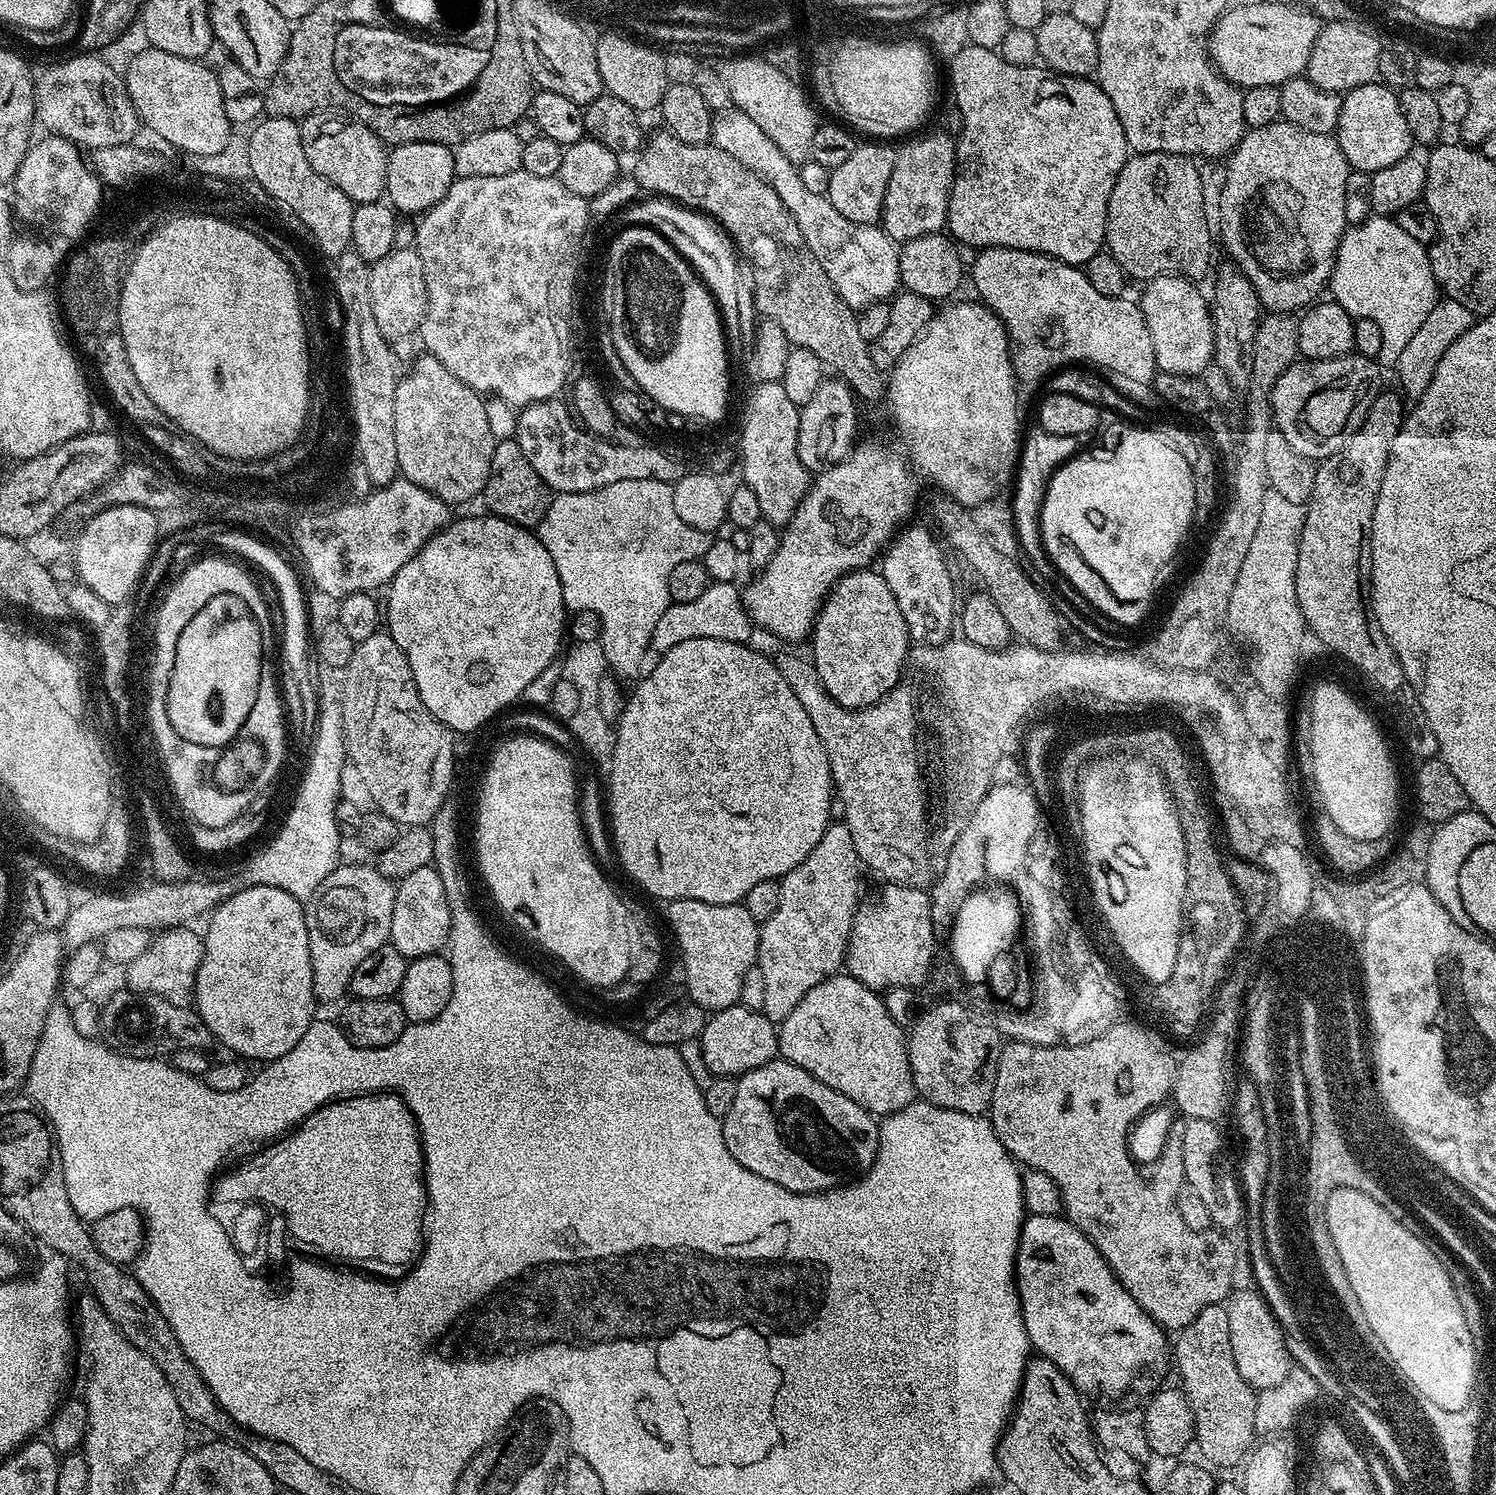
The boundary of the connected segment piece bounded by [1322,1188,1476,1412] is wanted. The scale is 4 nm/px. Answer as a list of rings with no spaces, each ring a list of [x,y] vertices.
[[[1336,1188],[1323,1205],[1324,1216],[1323,1223],[1328,1226],[1328,1233],[1334,1242],[1334,1246],[1338,1250],[1338,1258],[1342,1258],[1342,1266],[1346,1270],[1346,1278],[1350,1282],[1350,1286],[1354,1290],[1354,1294],[1358,1298],[1358,1302],[1362,1306],[1362,1314],[1366,1318],[1366,1322],[1370,1322],[1370,1330],[1372,1335],[1378,1338],[1378,1342],[1382,1342],[1382,1346],[1386,1346],[1386,1350],[1390,1354],[1393,1364],[1400,1371],[1401,1377],[1407,1383],[1414,1386],[1414,1390],[1418,1390],[1418,1394],[1424,1396],[1432,1396],[1432,1401],[1439,1404],[1442,1410],[1460,1412],[1466,1406],[1466,1402],[1470,1402],[1473,1392],[1476,1391],[1476,1352],[1474,1342],[1471,1341],[1470,1323],[1466,1321],[1465,1315],[1462,1314],[1462,1307],[1459,1305],[1458,1294],[1455,1293],[1455,1287],[1452,1285],[1453,1273],[1444,1269],[1442,1261],[1436,1257],[1436,1252],[1419,1236],[1416,1232],[1411,1232],[1406,1225],[1399,1219],[1397,1213],[1386,1210],[1378,1201],[1372,1197],[1362,1194],[1353,1188]]]

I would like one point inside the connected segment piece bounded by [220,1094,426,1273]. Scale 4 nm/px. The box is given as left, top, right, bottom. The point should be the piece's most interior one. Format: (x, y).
(351, 1153)

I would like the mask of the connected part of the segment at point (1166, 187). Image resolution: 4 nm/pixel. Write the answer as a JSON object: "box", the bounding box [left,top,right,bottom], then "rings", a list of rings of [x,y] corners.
{"box":[1106,152,1214,282],"rings":[[[1138,152],[1129,155],[1128,161],[1122,166],[1118,178],[1114,182],[1114,190],[1110,190],[1110,202],[1108,203],[1108,217],[1106,218],[1106,251],[1116,259],[1118,266],[1122,266],[1125,277],[1132,276],[1140,282],[1147,281],[1151,277],[1164,273],[1179,273],[1189,278],[1197,278],[1208,268],[1208,243],[1214,240],[1214,232],[1208,229],[1208,212],[1204,209],[1204,184],[1200,181],[1200,172],[1195,168],[1193,161],[1187,156],[1175,156],[1169,152]]]}

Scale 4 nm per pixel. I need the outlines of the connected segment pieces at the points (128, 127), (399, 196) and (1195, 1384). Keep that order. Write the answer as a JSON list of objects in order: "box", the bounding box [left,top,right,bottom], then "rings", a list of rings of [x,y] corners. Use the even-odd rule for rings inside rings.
[{"box":[35,54,142,150],"rings":[[[79,54],[37,75],[35,102],[39,125],[41,123],[45,131],[66,137],[88,150],[135,141],[142,121],[126,90],[123,75],[96,57],[99,55]]]},{"box":[387,142,457,214],"rings":[[[430,142],[395,145],[388,154],[387,203],[400,214],[423,214],[433,208],[446,194],[446,190],[450,190],[453,180],[457,179],[452,153],[451,147]]]},{"box":[1174,1304,1258,1468],"rings":[[[1224,1304],[1206,1306],[1190,1326],[1179,1329],[1177,1336],[1180,1337],[1174,1340],[1174,1368],[1184,1379],[1182,1390],[1194,1410],[1195,1447],[1200,1447],[1201,1454],[1205,1456],[1203,1459],[1209,1465],[1217,1464],[1220,1468],[1243,1465],[1258,1436],[1252,1410],[1252,1401],[1257,1393],[1243,1380],[1235,1366],[1227,1307]]]}]

